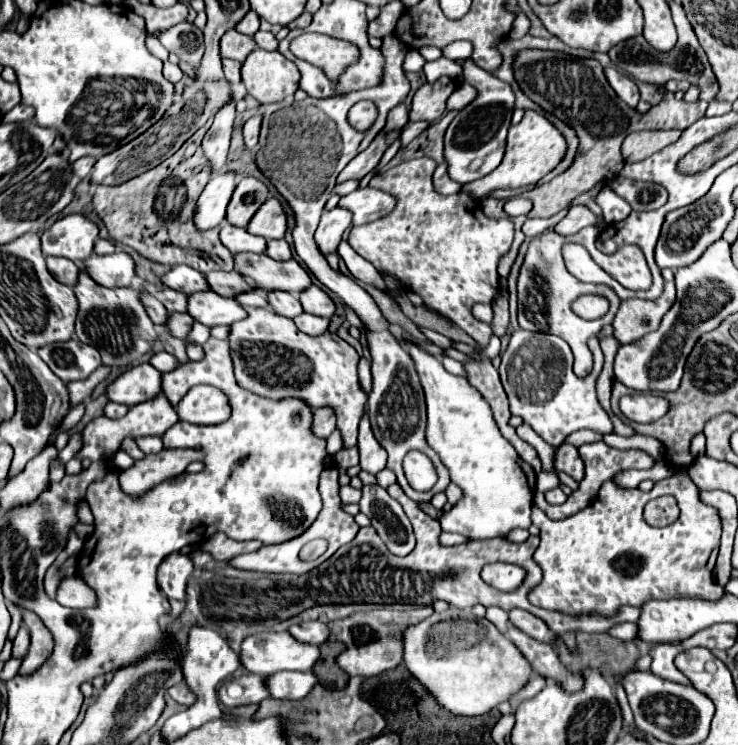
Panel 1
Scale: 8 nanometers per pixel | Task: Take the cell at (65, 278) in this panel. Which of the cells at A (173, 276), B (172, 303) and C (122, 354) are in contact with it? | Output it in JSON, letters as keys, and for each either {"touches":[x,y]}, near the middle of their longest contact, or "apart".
{"A":"apart","B":"apart","C":{"touches":[77,279]}}

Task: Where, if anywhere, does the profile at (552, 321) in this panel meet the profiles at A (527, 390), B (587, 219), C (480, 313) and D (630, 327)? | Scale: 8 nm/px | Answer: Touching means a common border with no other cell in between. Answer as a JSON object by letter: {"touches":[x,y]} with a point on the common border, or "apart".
{"A":{"touches":[569,348]},"B":{"touches":[576,232]},"C":"apart","D":{"touches":[616,311]}}

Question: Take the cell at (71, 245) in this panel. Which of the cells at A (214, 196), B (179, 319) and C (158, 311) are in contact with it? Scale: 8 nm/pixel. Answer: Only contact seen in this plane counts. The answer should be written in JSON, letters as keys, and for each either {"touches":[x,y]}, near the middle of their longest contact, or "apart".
{"A":"apart","B":"apart","C":"apart"}

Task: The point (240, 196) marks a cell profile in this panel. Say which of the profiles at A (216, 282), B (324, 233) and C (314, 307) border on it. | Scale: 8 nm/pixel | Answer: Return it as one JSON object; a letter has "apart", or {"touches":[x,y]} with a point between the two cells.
{"A":"apart","B":"apart","C":"apart"}

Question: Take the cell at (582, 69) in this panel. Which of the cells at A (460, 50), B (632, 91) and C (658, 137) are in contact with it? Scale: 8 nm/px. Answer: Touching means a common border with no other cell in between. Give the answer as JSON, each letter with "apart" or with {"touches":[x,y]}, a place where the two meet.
{"A":"apart","B":{"touches":[613,88]},"C":{"touches":[644,130]}}

